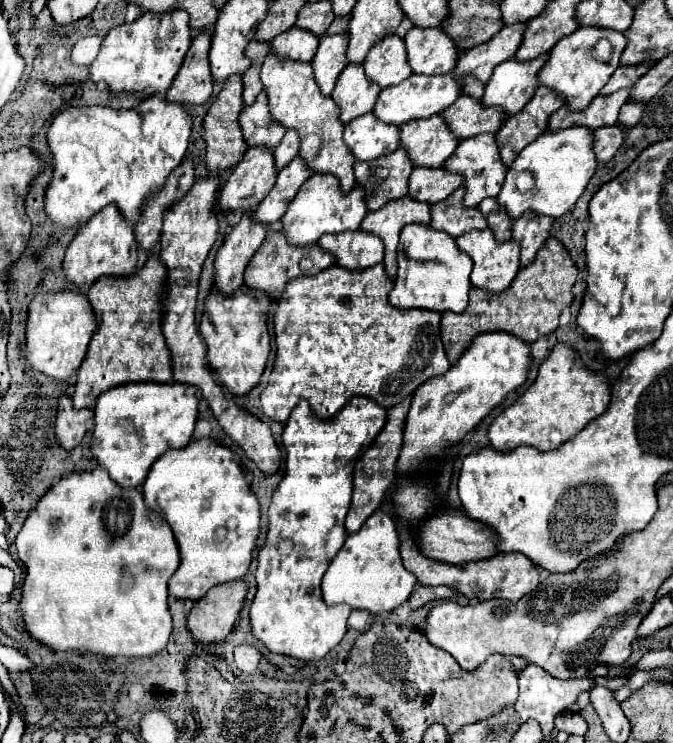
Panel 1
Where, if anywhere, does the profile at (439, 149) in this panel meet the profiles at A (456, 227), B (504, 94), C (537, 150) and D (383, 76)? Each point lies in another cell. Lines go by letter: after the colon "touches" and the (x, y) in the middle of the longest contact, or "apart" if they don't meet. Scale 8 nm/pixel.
A: apart
B: apart
C: apart
D: apart

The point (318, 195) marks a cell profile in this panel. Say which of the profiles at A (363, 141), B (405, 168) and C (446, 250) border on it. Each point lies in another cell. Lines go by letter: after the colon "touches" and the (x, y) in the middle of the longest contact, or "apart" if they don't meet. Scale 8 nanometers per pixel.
A: apart
B: touches (363, 196)
C: apart

